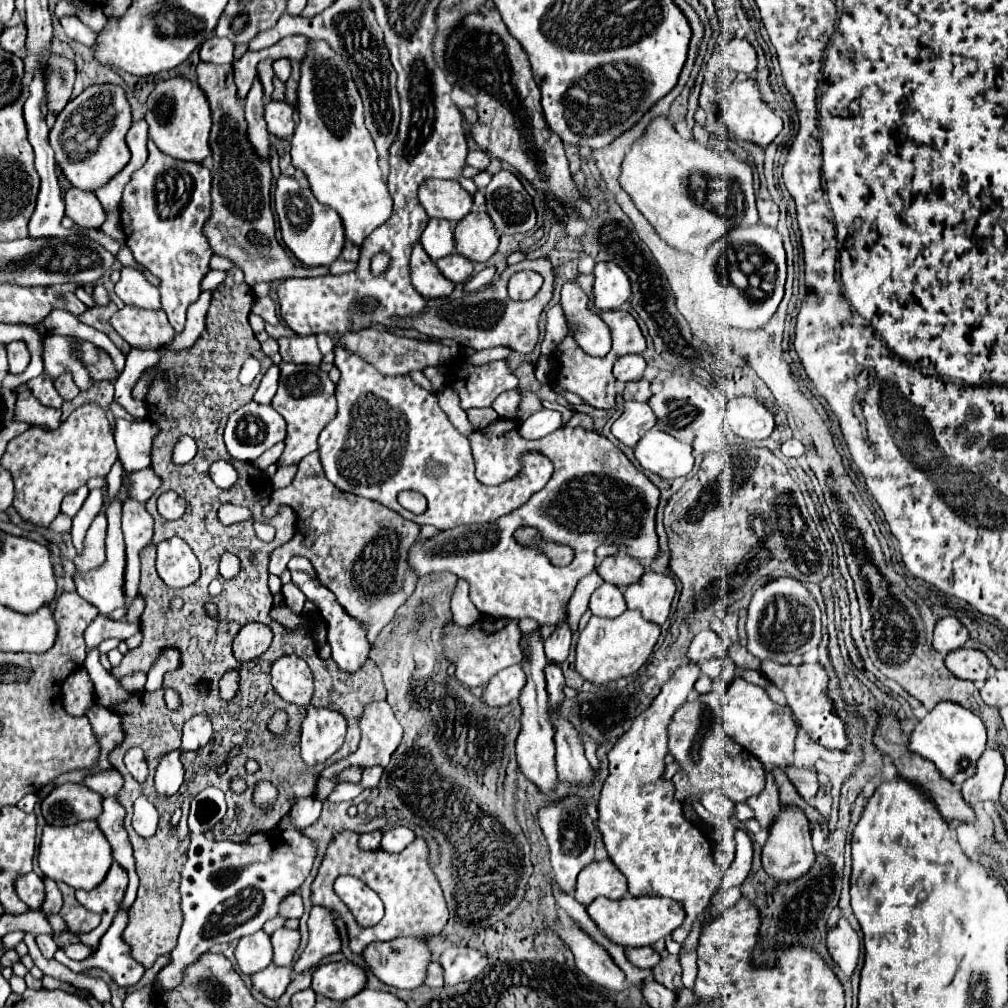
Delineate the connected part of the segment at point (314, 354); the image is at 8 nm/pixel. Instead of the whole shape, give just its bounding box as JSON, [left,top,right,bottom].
[280,337,322,365]

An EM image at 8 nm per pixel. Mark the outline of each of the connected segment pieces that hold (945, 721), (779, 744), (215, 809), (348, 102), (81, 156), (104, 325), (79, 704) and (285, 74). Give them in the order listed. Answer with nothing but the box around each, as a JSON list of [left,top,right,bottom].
[[908,701,986,785],[722,677,796,767],[154,787,316,991],[292,41,392,245],[48,85,130,191],[79,302,131,354],[62,667,96,715],[272,58,292,81]]

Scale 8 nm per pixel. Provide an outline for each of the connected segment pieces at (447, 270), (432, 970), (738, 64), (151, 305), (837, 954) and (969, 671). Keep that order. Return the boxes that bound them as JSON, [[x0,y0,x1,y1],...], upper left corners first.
[[436,253,474,283],[424,961,444,987],[722,37,756,75],[116,269,160,309],[828,917,860,977],[944,647,990,683]]

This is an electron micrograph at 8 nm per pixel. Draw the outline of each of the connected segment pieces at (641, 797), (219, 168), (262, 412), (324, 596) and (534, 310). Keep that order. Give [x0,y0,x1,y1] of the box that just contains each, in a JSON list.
[[598,659,722,943],[198,63,328,287],[224,401,286,463],[290,571,370,673],[396,259,554,355]]

